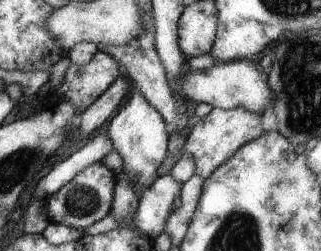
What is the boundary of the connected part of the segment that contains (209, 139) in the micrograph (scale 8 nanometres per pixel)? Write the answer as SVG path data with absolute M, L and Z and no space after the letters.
M237 107L232 109L212 108L208 115L191 128L181 150L175 157L166 156L164 164L160 167L159 174L169 174L173 164L181 155L191 155L196 162L196 174L201 178L209 178L223 163L231 160L243 146L250 141L258 139L266 132L261 119L263 114L251 112L249 109Z

